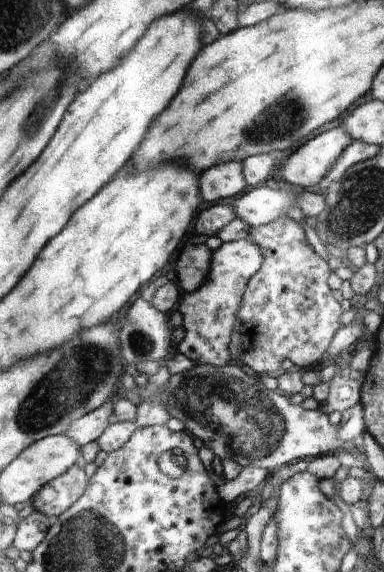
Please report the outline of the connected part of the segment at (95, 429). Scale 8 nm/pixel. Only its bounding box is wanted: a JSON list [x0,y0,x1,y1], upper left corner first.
[67,400,115,447]

